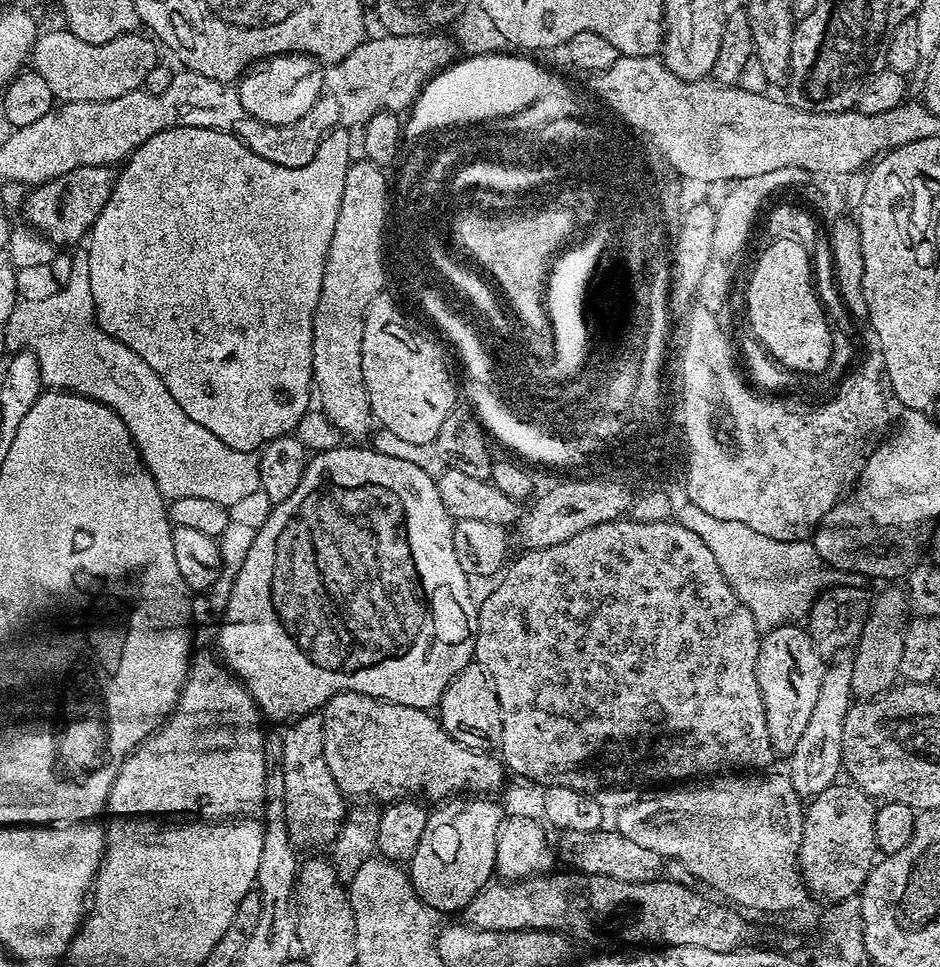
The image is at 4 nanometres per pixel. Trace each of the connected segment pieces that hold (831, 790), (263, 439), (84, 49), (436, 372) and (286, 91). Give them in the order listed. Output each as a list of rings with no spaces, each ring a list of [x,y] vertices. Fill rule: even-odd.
[[[836,782],[807,801],[806,807],[802,812],[802,825],[804,824],[804,829],[800,832],[800,868],[804,871],[804,880],[808,883],[808,892],[816,900],[828,900],[824,902],[827,902],[829,905],[838,904],[842,900],[853,899],[859,893],[860,889],[864,887],[864,880],[867,878],[869,872],[871,872],[874,863],[874,857],[872,857],[872,852],[874,853],[874,841],[872,839],[873,801],[855,787],[847,786],[848,788],[843,788],[841,784],[840,782]]]
[[[171,128],[166,130],[162,134],[150,138],[141,148],[137,148],[128,157],[123,167],[119,169],[121,172],[118,172],[115,177],[110,198],[106,202],[102,214],[98,214],[91,233],[87,237],[86,251],[90,262],[90,294],[94,294],[94,310],[96,311],[96,321],[100,323],[100,329],[106,334],[110,334],[110,338],[114,338],[130,350],[134,350],[134,354],[138,354],[138,358],[142,358],[142,362],[146,362],[146,366],[150,366],[150,370],[154,370],[154,374],[158,374],[158,378],[162,378],[166,390],[170,390],[174,402],[178,402],[178,406],[182,406],[185,414],[190,418],[194,418],[194,422],[198,422],[198,426],[206,426],[206,430],[210,430],[210,434],[214,434],[214,438],[218,438],[223,444],[234,450],[256,452],[263,448],[265,444],[269,444],[271,440],[276,440],[279,436],[289,435],[305,412],[309,411],[308,399],[313,399],[314,396],[314,385],[312,383],[312,311],[318,306],[318,294],[322,290],[322,274],[326,270],[330,238],[334,238],[334,222],[338,222],[338,206],[342,206],[342,190],[346,186],[346,174],[348,173],[348,167],[354,163],[352,136],[348,132],[351,131],[333,130],[329,132],[326,139],[318,146],[318,154],[314,154],[314,158],[310,162],[306,162],[306,166],[287,168],[258,158],[243,144],[238,136],[228,130],[219,128]]]
[[[59,31],[37,35],[30,53],[31,67],[46,78],[57,101],[102,102],[122,98],[122,94],[137,91],[146,74],[158,66],[157,45],[147,35],[129,34],[105,44],[91,44],[82,42],[72,32]]]
[[[381,294],[370,302],[370,306],[366,310],[366,318],[364,319],[364,329],[362,330],[362,378],[366,382],[366,394],[370,398],[370,406],[372,407],[372,415],[375,423],[380,423],[379,427],[383,431],[390,434],[398,434],[398,438],[403,438],[406,442],[418,442],[419,444],[431,444],[435,441],[438,430],[442,424],[438,424],[438,418],[434,418],[434,376],[442,376],[442,374],[454,374],[450,364],[444,361],[444,352],[432,340],[427,340],[422,333],[416,328],[411,328],[407,324],[409,317],[400,308],[399,303],[392,298],[391,295]]]
[[[284,53],[253,65],[237,83],[239,102],[245,115],[268,125],[290,125],[308,114],[324,87],[324,68],[315,57]]]

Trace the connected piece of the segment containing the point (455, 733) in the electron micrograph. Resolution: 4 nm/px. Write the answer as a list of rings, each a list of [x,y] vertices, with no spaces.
[[[473,662],[453,678],[446,686],[438,705],[438,719],[450,738],[477,750],[492,750],[499,745],[502,734],[502,718],[498,710],[498,698],[487,674]]]

